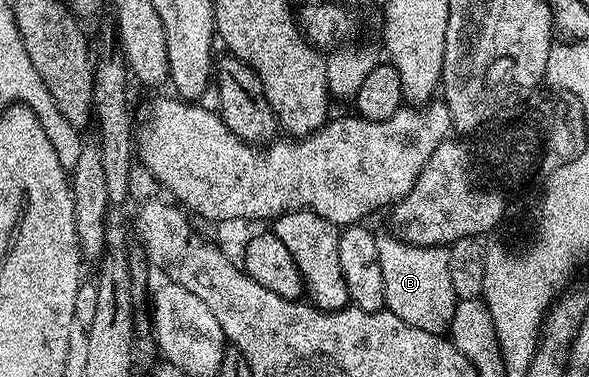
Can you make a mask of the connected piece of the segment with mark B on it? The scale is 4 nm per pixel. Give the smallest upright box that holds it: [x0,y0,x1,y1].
[377,235,458,333]

